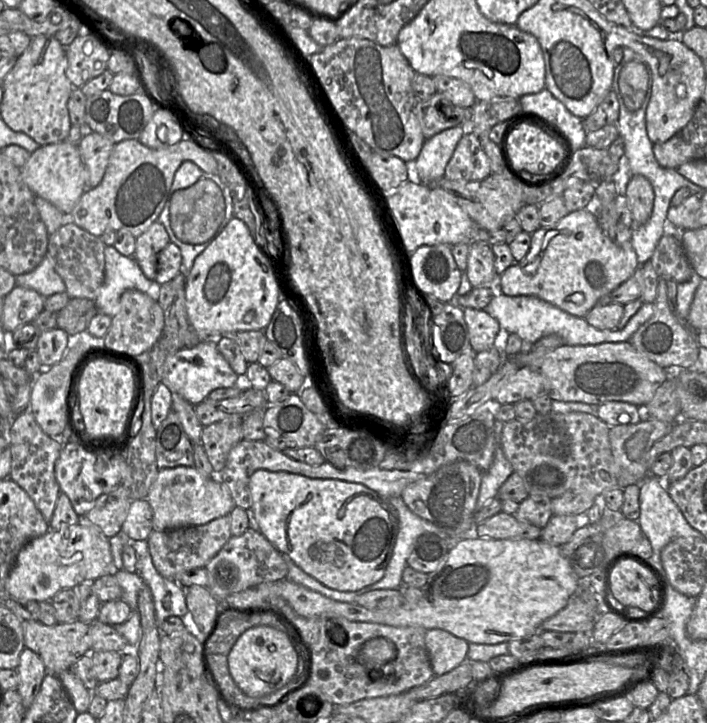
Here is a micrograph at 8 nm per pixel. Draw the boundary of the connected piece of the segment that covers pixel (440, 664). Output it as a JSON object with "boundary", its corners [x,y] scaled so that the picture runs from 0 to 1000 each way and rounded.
{"boundary":[[[604,871],[601,892],[617,935],[636,929],[661,911],[663,889],[629,871]]]}

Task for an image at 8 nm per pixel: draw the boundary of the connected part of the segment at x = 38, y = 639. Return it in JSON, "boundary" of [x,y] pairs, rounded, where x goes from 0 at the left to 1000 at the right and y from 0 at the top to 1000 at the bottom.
{"boundary":[[[51,858],[31,859],[34,892],[61,914],[66,931],[96,927],[120,905],[127,905],[126,863],[112,858],[65,866]]]}

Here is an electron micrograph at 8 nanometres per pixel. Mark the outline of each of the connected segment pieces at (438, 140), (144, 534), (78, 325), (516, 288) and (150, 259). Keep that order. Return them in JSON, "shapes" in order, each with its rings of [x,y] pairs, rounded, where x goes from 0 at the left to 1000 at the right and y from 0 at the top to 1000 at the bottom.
{"shapes":[[[[668,149],[662,151],[662,162],[651,173],[601,194],[588,221],[577,225],[583,243],[595,253],[617,252],[628,245],[631,230],[659,183],[668,183]]],[[[207,690],[185,692],[173,726],[173,740],[185,750],[207,748],[216,734],[215,714],[215,704]]],[[[103,412],[81,433],[81,454],[96,463],[120,458],[139,427],[133,415],[123,412]]],[[[827,288],[754,321],[744,354],[704,383],[700,398],[717,409],[758,409],[826,440],[853,409],[887,389],[904,369],[893,335],[868,336],[849,314],[839,289]]],[[[219,306],[207,321],[194,328],[188,357],[208,385],[221,386],[223,353],[239,336],[240,328],[225,306]]]]}

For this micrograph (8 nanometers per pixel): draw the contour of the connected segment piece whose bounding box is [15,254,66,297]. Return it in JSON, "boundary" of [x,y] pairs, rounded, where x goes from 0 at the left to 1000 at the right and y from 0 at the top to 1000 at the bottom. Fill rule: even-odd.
{"boundary":[[[68,351],[44,376],[21,382],[23,396],[50,401],[61,411],[93,402],[92,391],[76,369],[76,360]]]}

